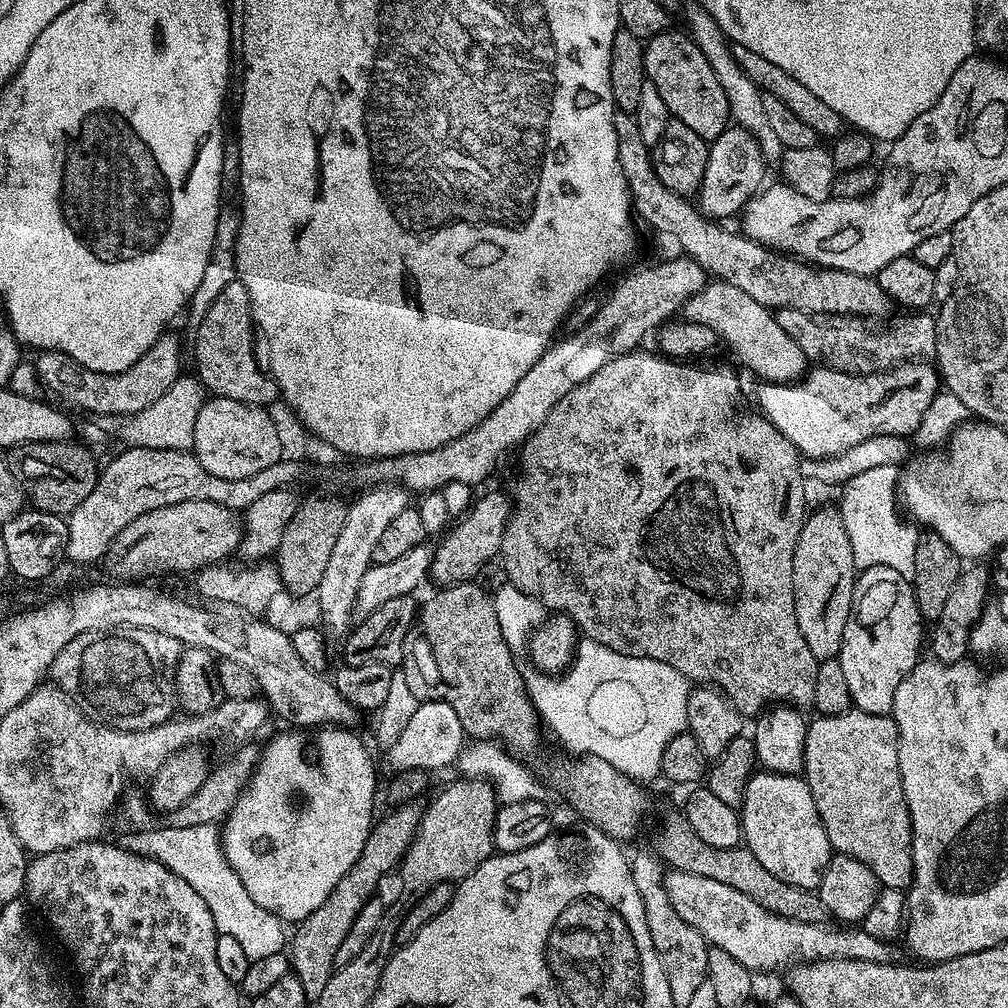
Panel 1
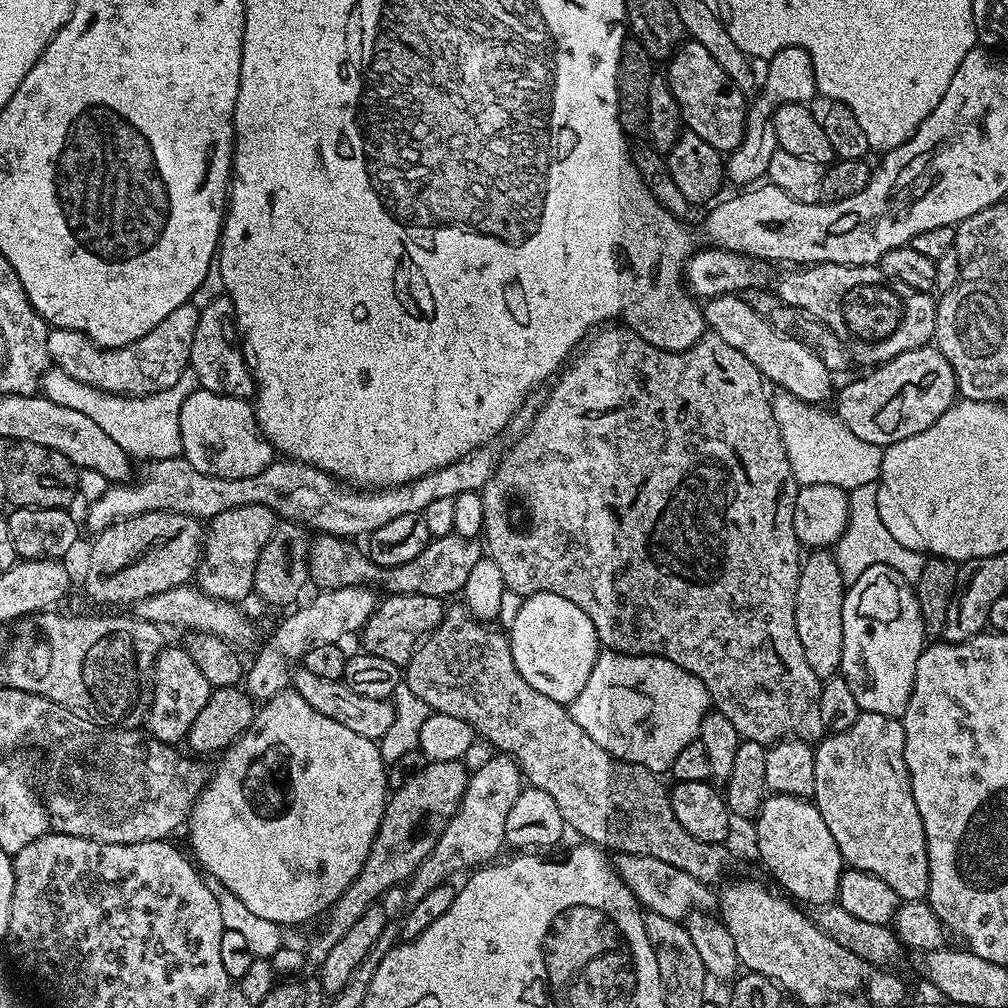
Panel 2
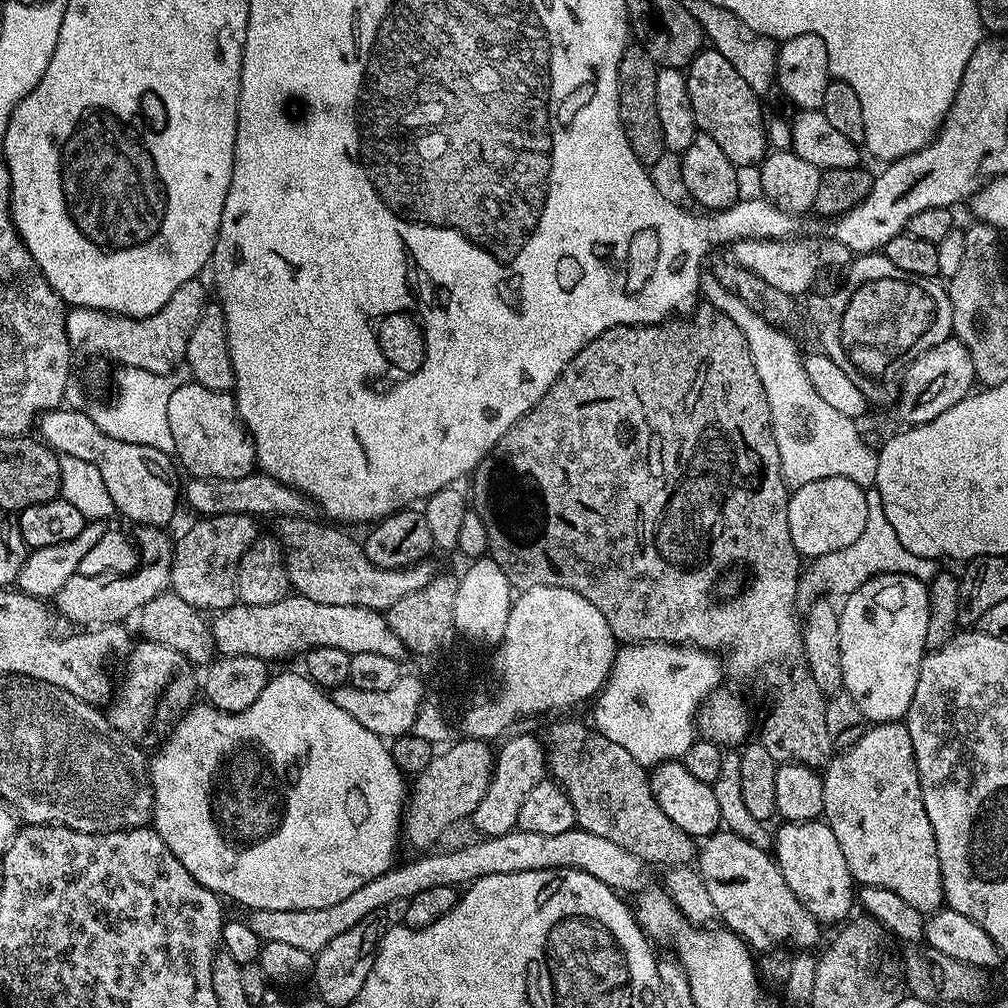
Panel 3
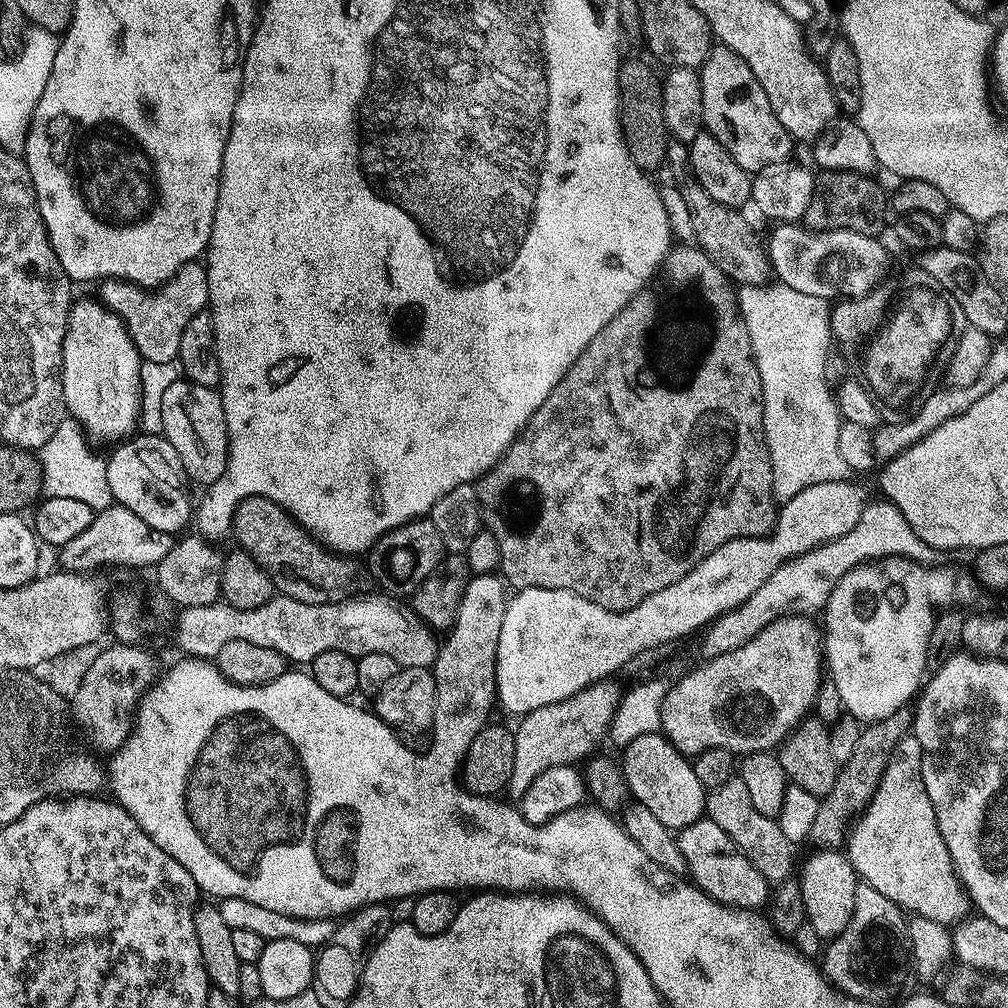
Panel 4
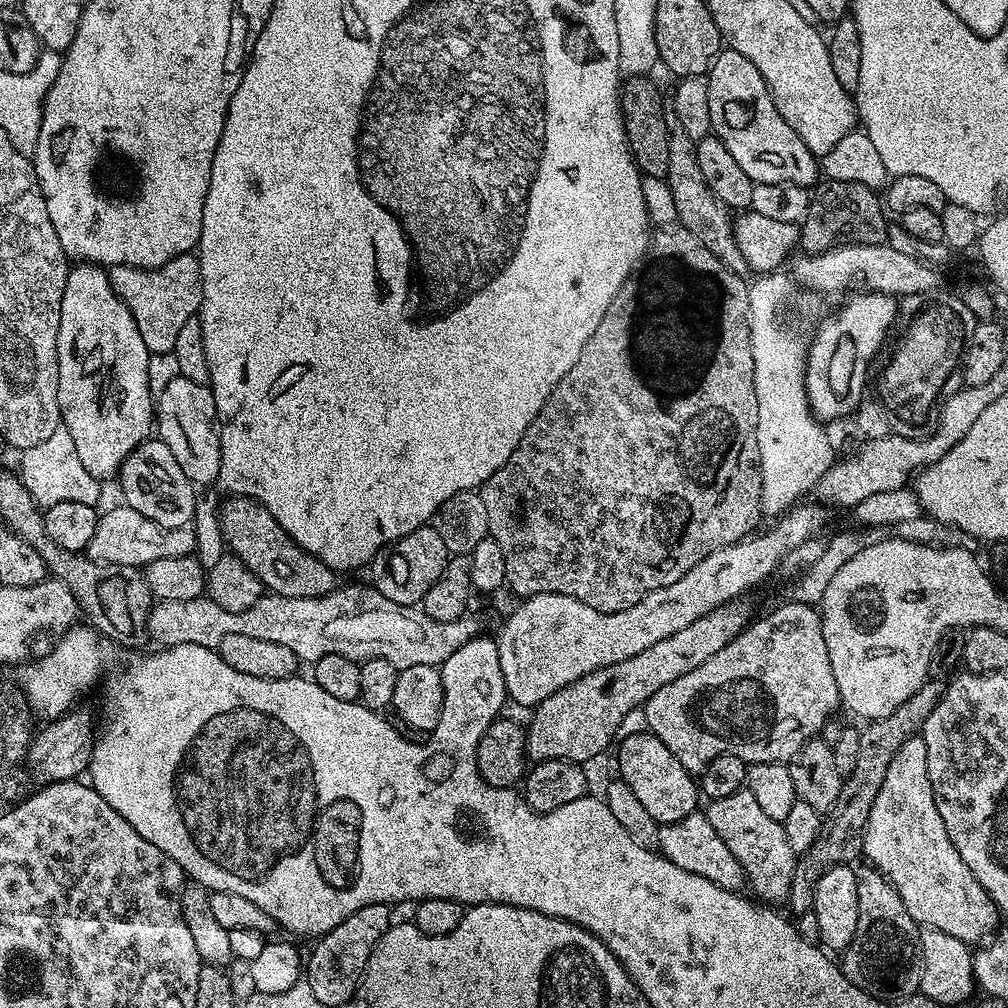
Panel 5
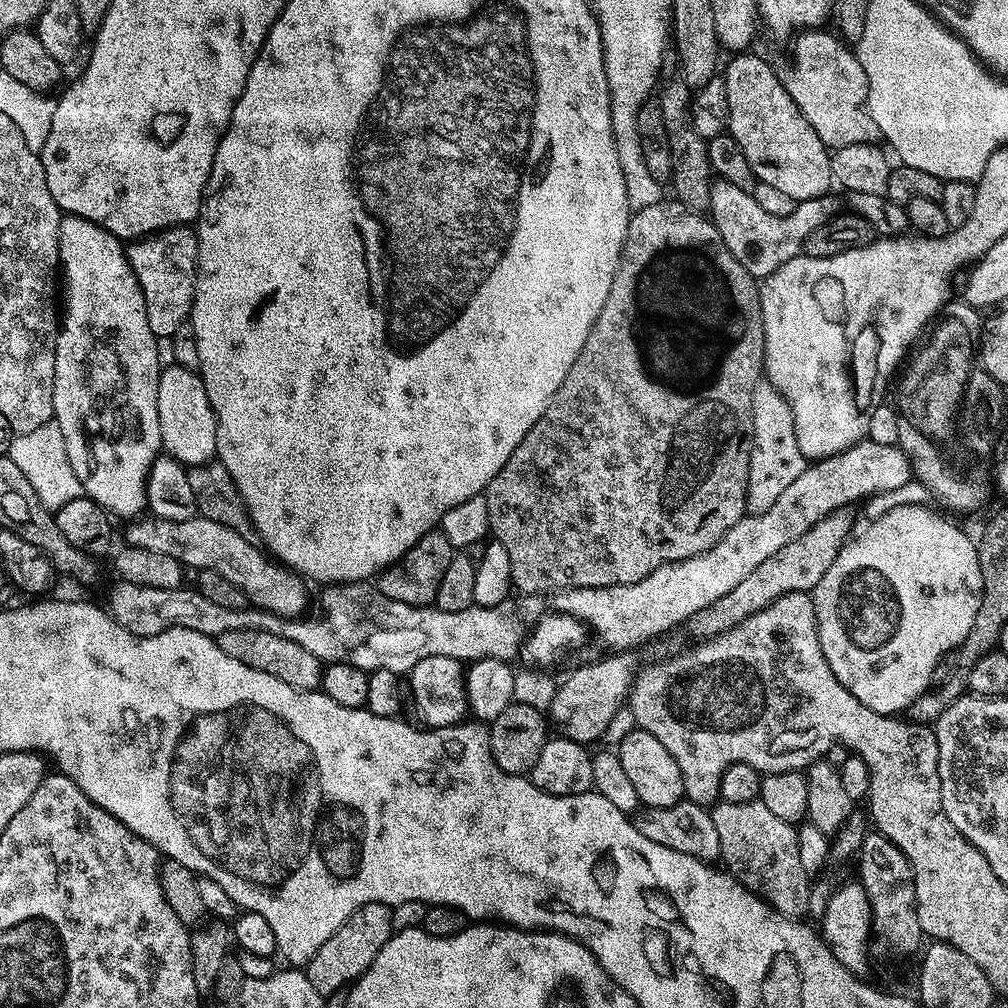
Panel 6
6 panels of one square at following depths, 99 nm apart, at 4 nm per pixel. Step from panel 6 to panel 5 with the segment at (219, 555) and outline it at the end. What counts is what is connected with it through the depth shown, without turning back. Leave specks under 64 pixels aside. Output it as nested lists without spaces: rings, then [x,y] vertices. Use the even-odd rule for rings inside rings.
[[[119,506],[106,511],[100,517],[100,525],[96,527],[94,538],[90,538],[86,553],[94,560],[102,563],[116,563],[118,566],[132,566],[143,569],[145,564],[158,558],[182,558],[193,555],[197,550],[196,536],[191,527],[167,528],[158,526],[158,522],[150,522],[138,510],[127,506]]]

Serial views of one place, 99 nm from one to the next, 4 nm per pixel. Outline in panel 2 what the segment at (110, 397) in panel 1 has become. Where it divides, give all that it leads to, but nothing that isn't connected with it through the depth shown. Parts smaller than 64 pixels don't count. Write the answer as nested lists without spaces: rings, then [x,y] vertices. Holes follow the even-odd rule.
[[[185,306],[174,310],[168,317],[162,318],[150,334],[138,338],[124,348],[99,348],[82,332],[75,332],[69,328],[52,328],[48,333],[48,358],[55,367],[66,370],[70,378],[78,378],[78,382],[92,384],[104,392],[115,392],[118,396],[149,396],[158,390],[166,390],[182,378],[184,372],[189,371],[190,345],[194,343],[194,326],[198,326],[200,308]]]

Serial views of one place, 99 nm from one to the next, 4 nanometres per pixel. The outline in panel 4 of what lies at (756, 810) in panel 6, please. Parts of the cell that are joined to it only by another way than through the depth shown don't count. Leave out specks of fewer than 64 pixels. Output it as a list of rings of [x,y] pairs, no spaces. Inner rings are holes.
[[[739,774],[732,776],[730,782],[722,782],[722,786],[707,793],[706,816],[707,819],[718,822],[718,826],[722,826],[726,834],[730,834],[734,843],[754,862],[754,866],[758,866],[758,870],[769,882],[786,879],[791,874],[792,867],[793,872],[797,867],[796,856],[792,853],[793,841],[782,834],[776,820],[766,818],[766,814],[758,814],[758,809],[752,805],[746,782],[742,782]]]

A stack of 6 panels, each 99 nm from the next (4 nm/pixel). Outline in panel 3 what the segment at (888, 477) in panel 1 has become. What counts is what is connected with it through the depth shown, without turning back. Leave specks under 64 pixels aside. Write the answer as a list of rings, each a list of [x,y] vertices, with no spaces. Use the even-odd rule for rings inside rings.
[[[875,490],[868,492],[868,513],[866,527],[856,541],[850,542],[846,550],[834,550],[834,554],[822,554],[811,561],[812,569],[805,571],[796,587],[796,598],[801,605],[807,606],[813,600],[827,594],[829,597],[846,598],[854,590],[858,590],[873,576],[881,576],[887,572],[897,572],[903,576],[912,576],[915,580],[932,581],[938,571],[937,561],[922,558],[918,554],[910,554],[902,542],[898,542],[898,534],[894,534],[894,526],[886,522],[884,507],[880,495]]]

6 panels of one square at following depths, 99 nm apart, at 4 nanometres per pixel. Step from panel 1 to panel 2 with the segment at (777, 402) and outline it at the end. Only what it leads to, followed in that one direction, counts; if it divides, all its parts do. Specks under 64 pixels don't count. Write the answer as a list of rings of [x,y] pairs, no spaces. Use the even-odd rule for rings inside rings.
[[[935,346],[906,350],[895,356],[893,360],[887,360],[884,364],[873,367],[869,372],[872,373],[862,377],[861,380],[850,381],[834,396],[836,415],[845,426],[854,430],[854,434],[858,434],[858,438],[862,438],[862,442],[887,446],[894,442],[902,442],[902,438],[910,438],[910,434],[922,434],[922,430],[938,422],[940,415],[954,403],[958,396],[954,370],[950,362],[946,362],[940,349]]]

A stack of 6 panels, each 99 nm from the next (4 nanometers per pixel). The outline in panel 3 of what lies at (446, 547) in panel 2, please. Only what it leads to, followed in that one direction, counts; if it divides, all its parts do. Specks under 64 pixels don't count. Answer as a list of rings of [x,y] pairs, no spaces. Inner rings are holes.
[[[307,515],[283,517],[279,521],[278,539],[286,553],[291,591],[297,596],[310,598],[310,602],[330,606],[362,606],[372,612],[387,613],[394,602],[406,598],[406,594],[414,594],[414,590],[422,590],[422,586],[438,574],[438,568],[432,565],[431,559],[420,560],[405,568],[374,566],[366,558],[363,543],[347,536],[343,527],[331,523],[319,524],[308,519]]]

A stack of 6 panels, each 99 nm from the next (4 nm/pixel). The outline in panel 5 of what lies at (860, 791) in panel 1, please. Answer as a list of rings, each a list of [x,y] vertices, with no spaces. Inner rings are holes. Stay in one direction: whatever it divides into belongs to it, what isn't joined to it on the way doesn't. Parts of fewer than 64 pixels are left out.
[[[923,735],[910,737],[894,754],[886,780],[874,799],[863,839],[863,855],[868,858],[867,863],[877,868],[895,886],[902,902],[906,902],[906,910],[910,910],[910,918],[914,918],[917,925],[942,930],[942,934],[954,934],[954,938],[969,946],[987,941],[997,931],[996,923],[1002,920],[1000,911],[990,894],[986,894],[982,882],[974,878],[970,866],[962,862],[962,854],[958,854],[954,842],[950,842],[950,834],[946,834],[946,822],[942,822],[942,814],[938,814],[934,790],[930,786]]]

